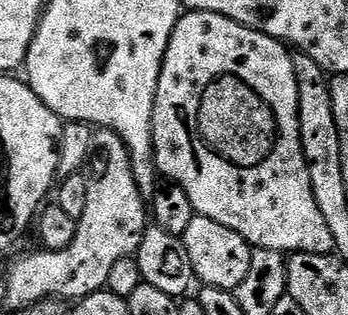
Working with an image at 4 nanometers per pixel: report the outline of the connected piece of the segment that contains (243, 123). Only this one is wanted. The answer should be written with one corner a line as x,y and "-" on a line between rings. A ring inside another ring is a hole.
224,79
222,83
210,87
204,95
200,131
204,144
213,145
219,155
249,165
264,162
264,155
272,149
272,139
278,139
282,129
274,107
266,99
256,99
246,87
238,87
236,81

